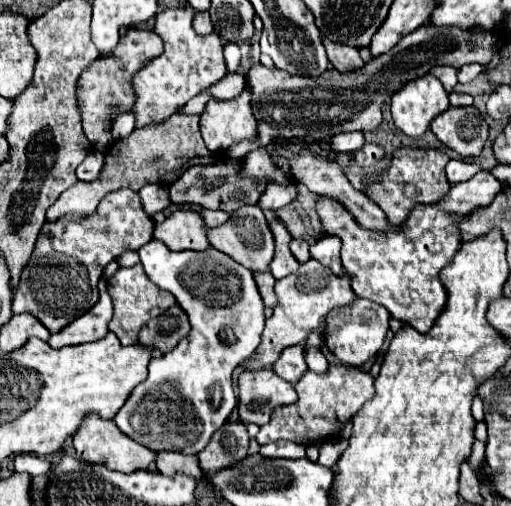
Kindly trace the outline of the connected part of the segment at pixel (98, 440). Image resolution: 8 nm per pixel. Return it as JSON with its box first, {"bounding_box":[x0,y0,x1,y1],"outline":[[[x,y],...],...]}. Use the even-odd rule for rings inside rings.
{"bounding_box":[74,417,156,473],"outline":[[[86,417],[82,423],[82,429],[74,433],[74,449],[78,457],[88,465],[104,465],[106,469],[118,471],[118,473],[136,473],[136,471],[154,471],[156,469],[156,453],[148,447],[138,445],[136,441],[130,441],[112,421],[102,421],[100,417]]]}

